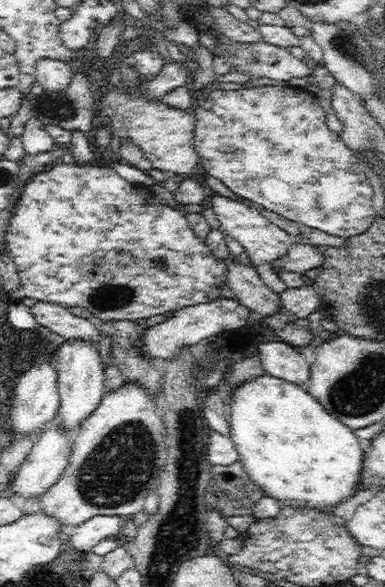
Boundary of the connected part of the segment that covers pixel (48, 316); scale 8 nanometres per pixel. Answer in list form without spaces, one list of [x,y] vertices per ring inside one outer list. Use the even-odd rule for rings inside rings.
[[[38,301],[29,307],[39,325],[48,327],[66,340],[83,340],[98,345],[102,332],[85,318],[71,314],[67,308],[56,303]]]

